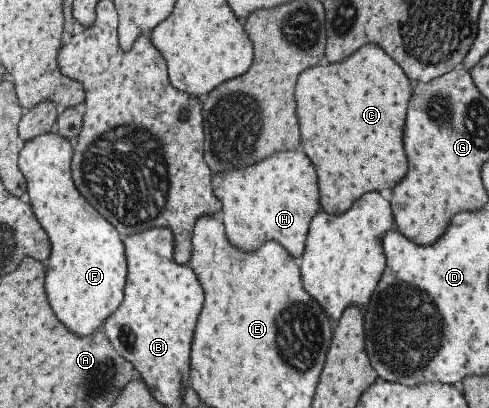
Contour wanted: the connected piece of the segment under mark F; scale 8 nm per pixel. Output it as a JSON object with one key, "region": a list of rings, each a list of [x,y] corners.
{"region":[[[44,133],[23,142],[17,157],[17,166],[25,179],[26,195],[32,213],[46,233],[50,244],[49,255],[44,261],[44,291],[56,319],[78,337],[88,337],[100,330],[104,319],[112,315],[122,303],[122,293],[127,272],[122,241],[116,229],[102,219],[96,210],[78,193],[71,178],[73,142],[56,133]]]}

